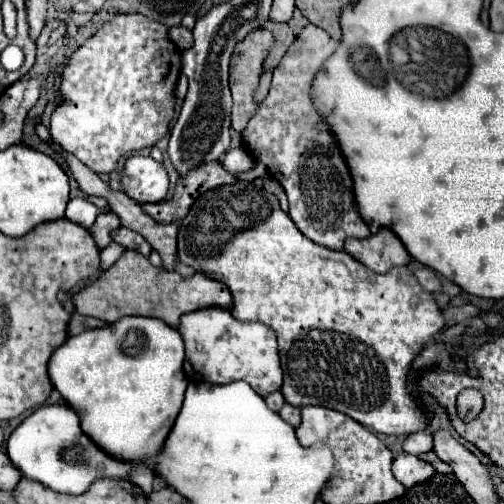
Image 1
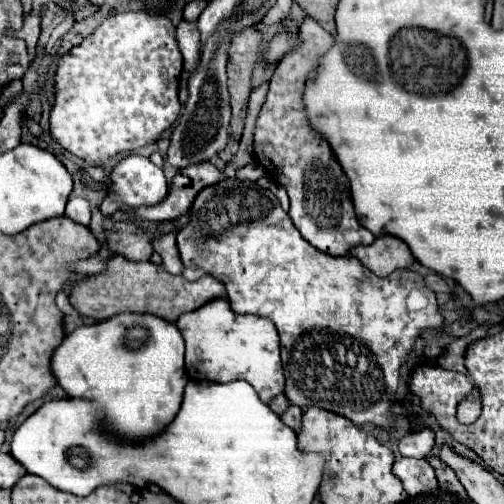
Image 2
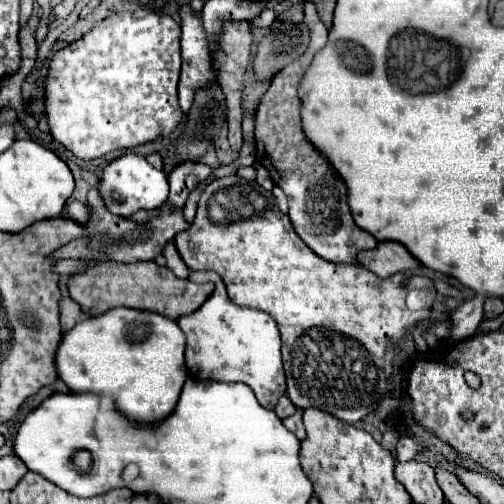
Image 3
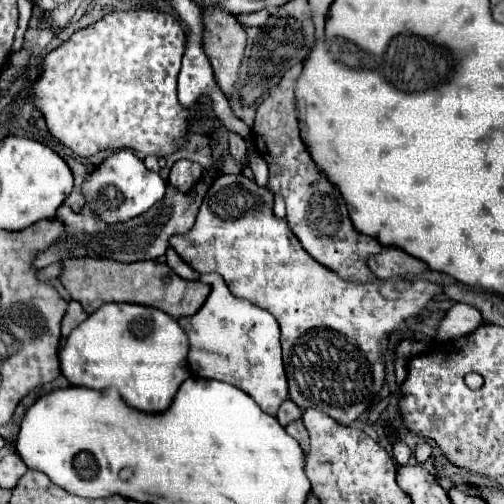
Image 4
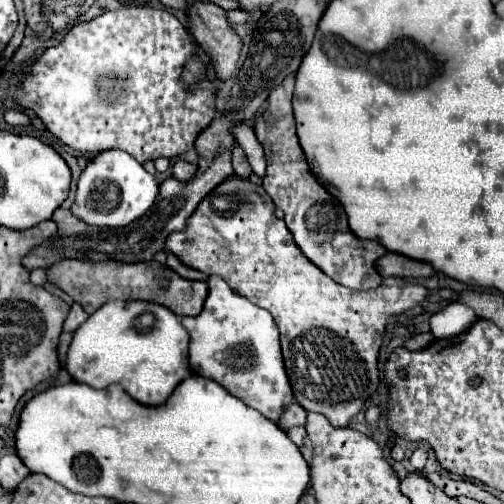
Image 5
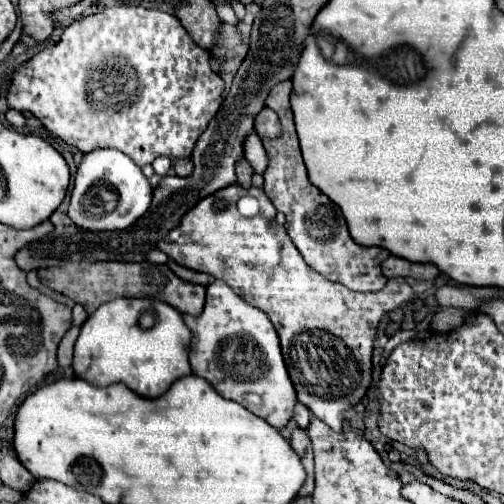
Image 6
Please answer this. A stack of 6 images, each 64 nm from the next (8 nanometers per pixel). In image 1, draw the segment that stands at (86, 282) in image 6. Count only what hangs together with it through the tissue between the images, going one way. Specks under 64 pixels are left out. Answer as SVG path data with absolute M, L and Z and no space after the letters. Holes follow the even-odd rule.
M124 252L102 276L84 286L80 292L72 296L76 312L82 316L92 316L104 322L116 322L122 316L152 316L162 318L168 326L178 326L182 314L192 310L200 310L206 306L224 306L230 308L232 296L222 282L216 282L204 274L194 274L192 278L182 278L178 272L168 272L164 268L156 268L148 262L148 258L138 252Z

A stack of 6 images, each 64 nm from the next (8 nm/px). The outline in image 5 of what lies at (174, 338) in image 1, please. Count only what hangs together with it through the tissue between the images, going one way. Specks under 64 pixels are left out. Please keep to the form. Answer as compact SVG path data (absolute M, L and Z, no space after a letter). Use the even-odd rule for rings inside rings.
M106 302L74 332L66 368L74 380L92 388L122 384L140 404L158 406L192 374L188 364L188 332L176 318L174 312L156 302Z

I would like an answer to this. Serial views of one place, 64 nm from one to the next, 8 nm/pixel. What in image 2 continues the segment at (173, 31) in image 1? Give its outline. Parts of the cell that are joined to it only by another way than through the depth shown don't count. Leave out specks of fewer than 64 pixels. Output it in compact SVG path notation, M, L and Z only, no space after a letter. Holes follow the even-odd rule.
M182 20L176 30L176 38L180 44L180 52L184 56L184 72L182 72L182 82L180 82L180 102L186 106L188 100L188 76L194 70L194 66L200 60L200 32L196 28L196 22Z

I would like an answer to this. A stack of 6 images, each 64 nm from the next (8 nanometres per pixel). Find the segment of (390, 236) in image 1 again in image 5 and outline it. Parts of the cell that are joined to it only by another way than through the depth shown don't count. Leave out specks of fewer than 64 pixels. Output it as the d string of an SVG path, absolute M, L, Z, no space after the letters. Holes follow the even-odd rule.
M388 252L386 256L382 256L376 262L376 270L382 274L382 278L388 278L388 276L428 278L428 276L434 274L432 264L416 262L412 258L406 258L406 256L400 256L400 254L392 254L392 252Z

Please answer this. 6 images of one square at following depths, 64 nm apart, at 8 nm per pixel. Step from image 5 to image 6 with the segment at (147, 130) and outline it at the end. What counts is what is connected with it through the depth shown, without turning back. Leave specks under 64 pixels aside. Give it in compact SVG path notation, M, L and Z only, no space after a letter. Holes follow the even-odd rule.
M114 6L114 8L104 8L102 12L86 16L82 20L74 20L64 30L62 40L58 44L54 44L52 48L40 50L26 64L22 64L12 76L12 84L8 88L6 102L8 102L8 108L14 108L18 112L32 112L46 126L46 130L50 130L54 136L62 138L70 146L78 148L82 154L92 152L96 148L116 148L116 150L124 152L126 156L130 156L142 168L146 164L152 164L156 160L156 156L168 156L170 160L192 156L196 140L206 130L210 118L220 108L222 90L224 90L224 80L210 68L210 50L196 46L192 42L192 38L188 36L188 32L182 28L182 24L172 14L164 14L162 10L142 8L142 6Z

